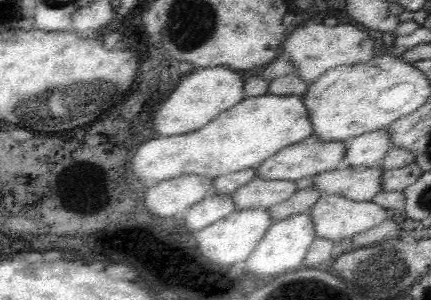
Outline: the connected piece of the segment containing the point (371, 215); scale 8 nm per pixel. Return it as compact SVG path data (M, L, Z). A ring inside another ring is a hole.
M380 191L371 201L364 202L353 202L339 195L323 194L309 213L315 225L315 237L326 238L335 243L382 224L388 218L387 210L403 209L404 206L405 197L401 191Z

